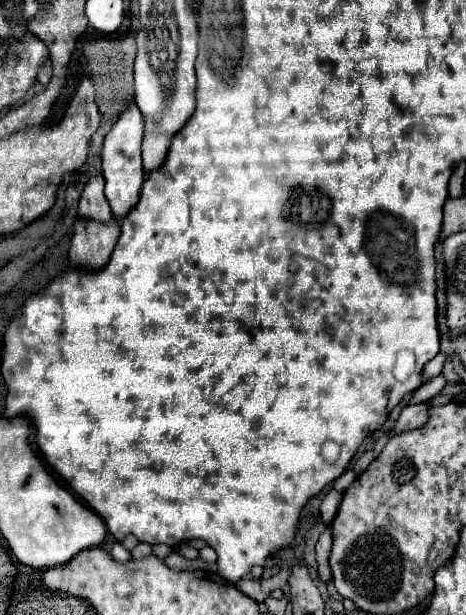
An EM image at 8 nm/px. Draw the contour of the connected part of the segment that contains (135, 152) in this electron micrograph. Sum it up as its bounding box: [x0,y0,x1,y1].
[103,103,145,219]

